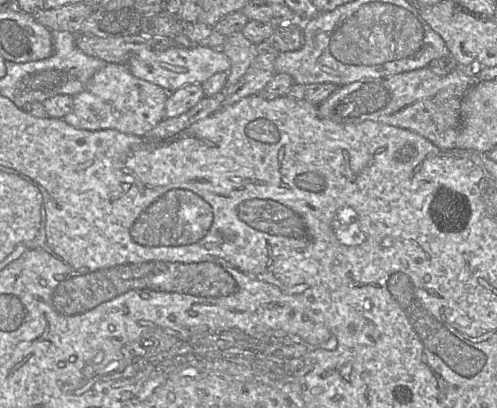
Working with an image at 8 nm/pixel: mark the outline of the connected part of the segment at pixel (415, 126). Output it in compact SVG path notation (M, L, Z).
M428 66L381 78L361 80L339 86L317 105L320 117L339 124L355 124L366 120L381 122L413 131L438 148L456 148L461 118L461 102L476 83L473 69L458 67L446 75L438 75Z

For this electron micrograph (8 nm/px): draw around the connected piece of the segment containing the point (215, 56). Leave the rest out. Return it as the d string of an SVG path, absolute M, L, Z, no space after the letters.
M180 44L163 51L141 51L128 61L127 67L135 77L173 93L189 84L202 84L216 73L229 72L230 61L220 48Z

